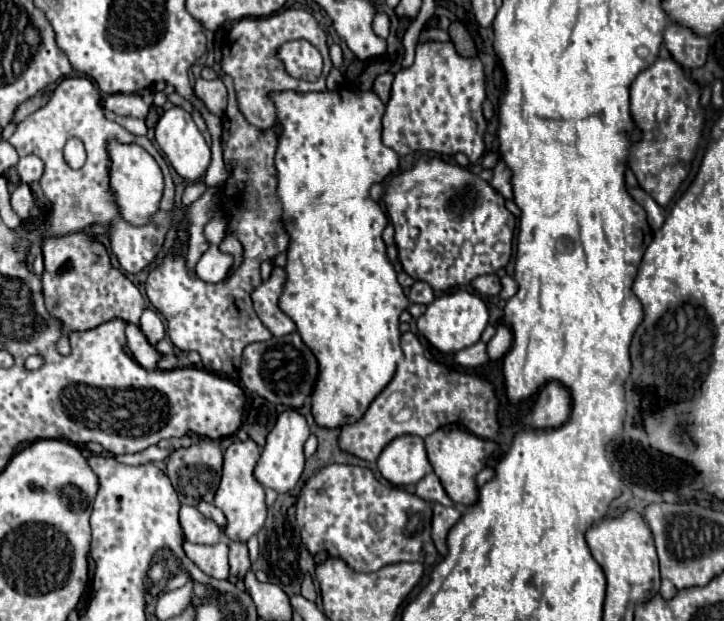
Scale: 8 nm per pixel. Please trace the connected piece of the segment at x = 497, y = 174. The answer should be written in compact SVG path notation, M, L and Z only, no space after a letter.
M498 160L498 164L494 166L494 176L492 176L492 180L490 180L490 184L495 190L498 190L499 194L506 200L510 200L513 198L512 185L511 185L511 176L512 173L508 170L508 166L502 162L502 160Z

